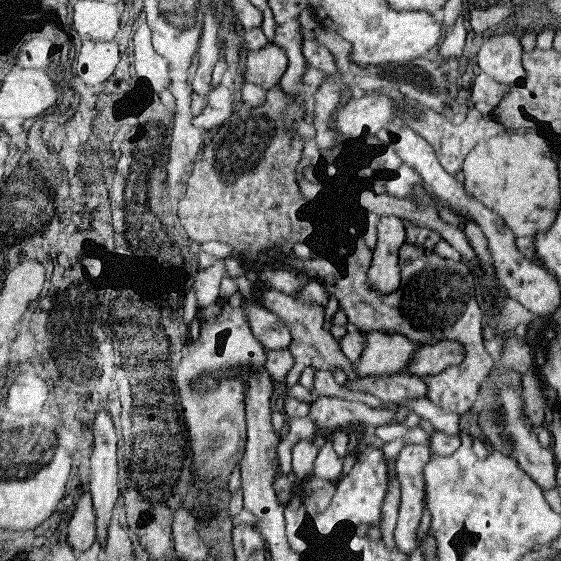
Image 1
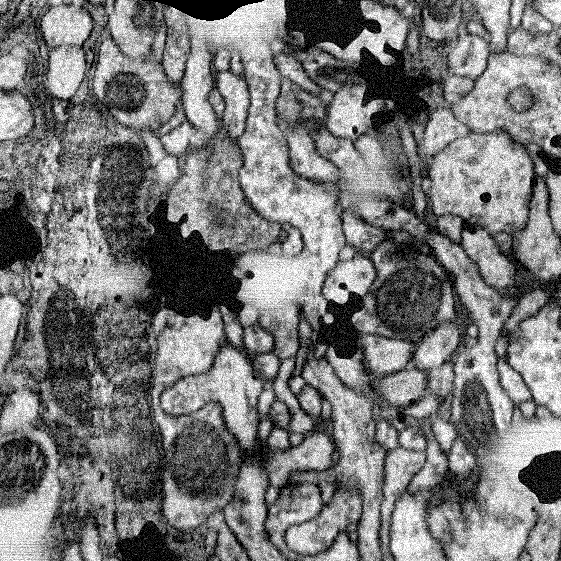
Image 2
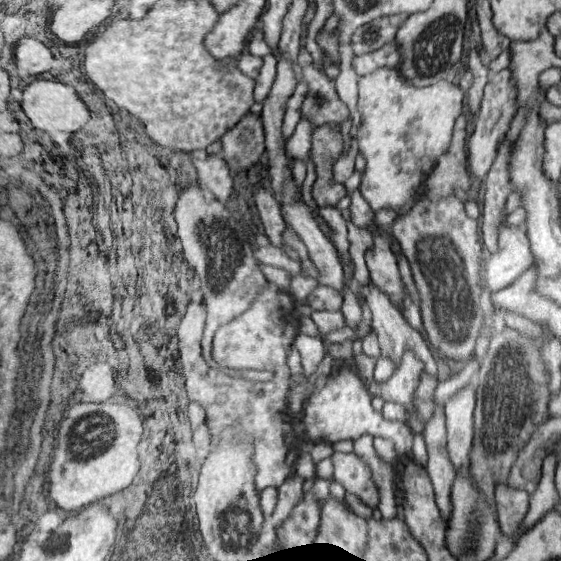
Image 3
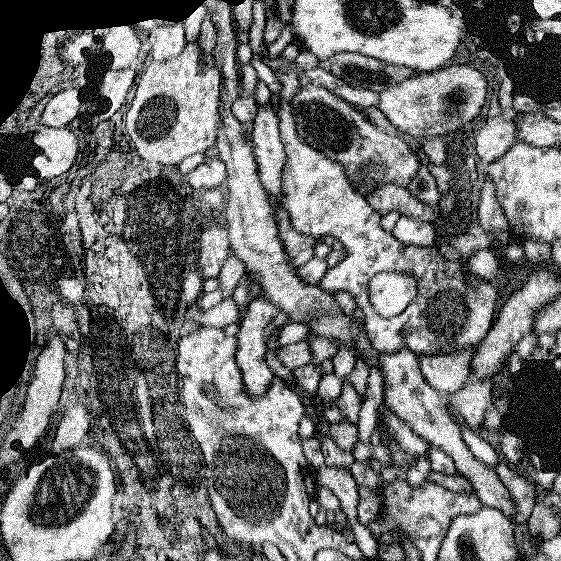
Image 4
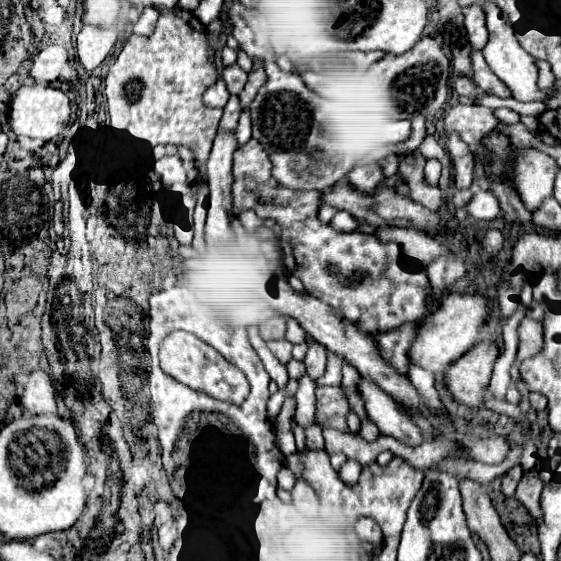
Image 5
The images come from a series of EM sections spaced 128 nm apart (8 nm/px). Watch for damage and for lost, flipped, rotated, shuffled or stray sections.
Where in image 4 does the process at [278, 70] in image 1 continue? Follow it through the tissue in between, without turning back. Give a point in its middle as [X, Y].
[266, 135]

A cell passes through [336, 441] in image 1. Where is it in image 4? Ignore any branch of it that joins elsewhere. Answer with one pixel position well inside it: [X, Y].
[361, 471]

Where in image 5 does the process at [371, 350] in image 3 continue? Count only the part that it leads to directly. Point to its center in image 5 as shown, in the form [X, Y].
[315, 364]

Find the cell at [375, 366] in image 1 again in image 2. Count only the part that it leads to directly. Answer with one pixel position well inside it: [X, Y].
[383, 356]

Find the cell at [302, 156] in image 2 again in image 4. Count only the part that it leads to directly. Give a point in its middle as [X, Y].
[387, 198]

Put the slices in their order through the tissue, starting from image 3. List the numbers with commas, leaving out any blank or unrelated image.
3, 5, 4, 2, 1

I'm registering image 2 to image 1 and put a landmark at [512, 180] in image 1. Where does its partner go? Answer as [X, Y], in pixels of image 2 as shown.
[479, 180]

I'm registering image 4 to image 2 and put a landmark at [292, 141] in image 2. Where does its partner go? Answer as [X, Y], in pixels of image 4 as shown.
[332, 150]

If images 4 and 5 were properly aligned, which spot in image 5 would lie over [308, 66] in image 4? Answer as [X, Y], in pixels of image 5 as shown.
[284, 63]

